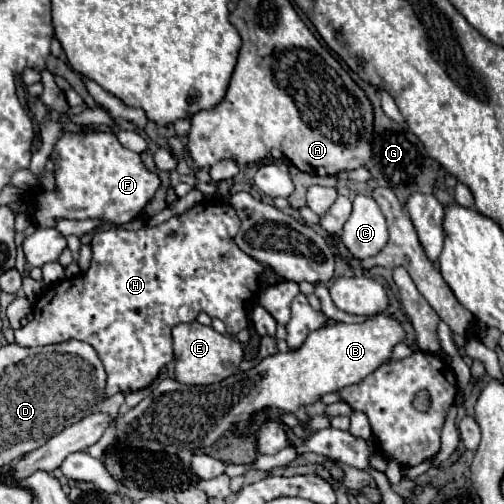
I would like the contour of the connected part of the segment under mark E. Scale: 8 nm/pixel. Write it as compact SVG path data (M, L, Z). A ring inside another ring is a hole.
M198 321L180 323L172 329L174 355L176 355L176 381L186 385L212 385L238 371L242 361L242 345L232 335L222 335L212 327L200 325Z

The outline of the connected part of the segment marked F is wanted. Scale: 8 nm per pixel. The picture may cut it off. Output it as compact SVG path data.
M64 133L58 143L54 145L54 165L56 165L56 189L52 191L40 191L36 199L36 225L38 227L54 227L56 219L96 219L102 217L114 225L124 225L132 219L136 219L146 203L154 197L154 193L160 187L160 179L156 173L150 173L142 161L140 155L122 147L120 141L112 133Z

